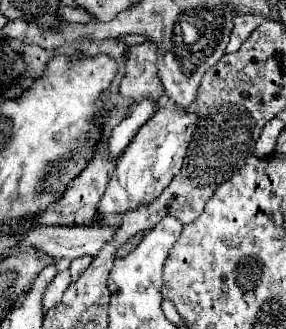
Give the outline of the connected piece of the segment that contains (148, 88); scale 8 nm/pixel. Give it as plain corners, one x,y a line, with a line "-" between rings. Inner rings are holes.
144,42
138,46
130,46
126,76
120,84
120,92
132,102
142,102
142,98
160,98
164,88
158,80
156,68
156,44

